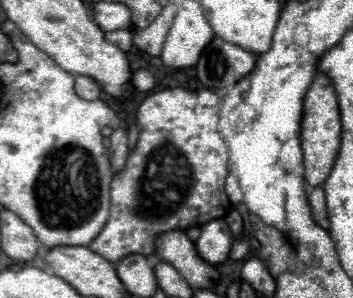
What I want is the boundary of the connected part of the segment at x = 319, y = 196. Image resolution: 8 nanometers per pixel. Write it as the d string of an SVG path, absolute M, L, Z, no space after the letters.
M312 188L308 196L310 208L312 208L312 218L318 226L328 230L328 214L326 214L326 202L324 202L324 190L322 188Z

